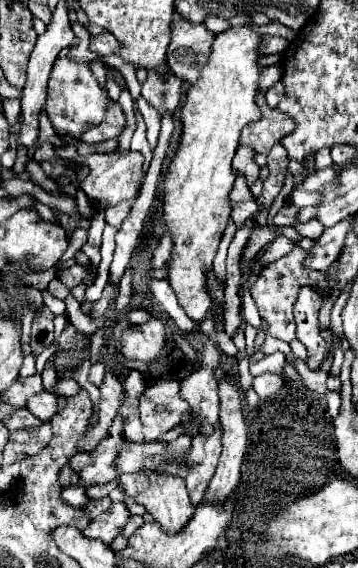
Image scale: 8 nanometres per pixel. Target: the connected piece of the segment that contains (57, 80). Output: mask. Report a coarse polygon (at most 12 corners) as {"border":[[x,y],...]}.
{"border":[[59,57],[47,113],[61,135],[99,125],[109,103],[87,63]]}

